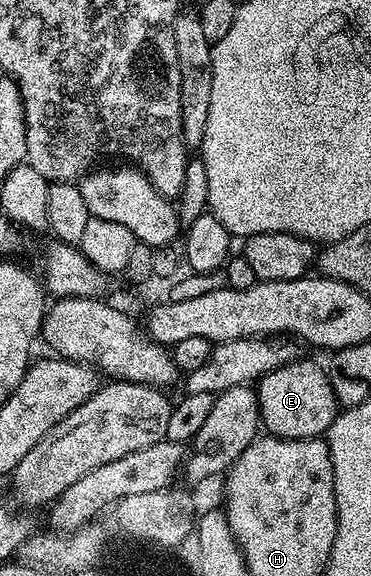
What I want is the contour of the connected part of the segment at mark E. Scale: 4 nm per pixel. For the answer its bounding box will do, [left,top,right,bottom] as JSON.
[256,359,340,439]

